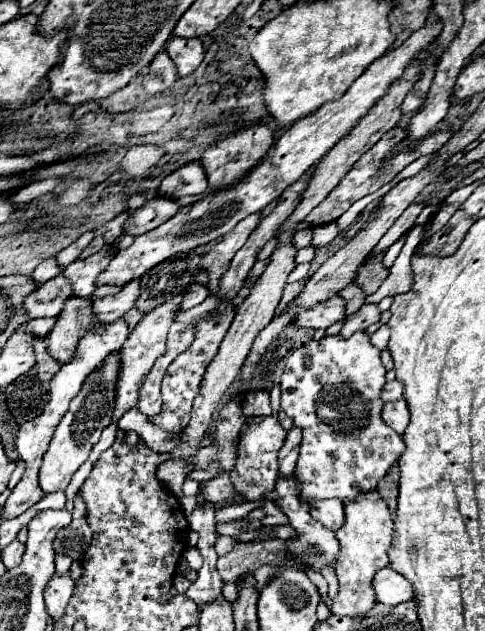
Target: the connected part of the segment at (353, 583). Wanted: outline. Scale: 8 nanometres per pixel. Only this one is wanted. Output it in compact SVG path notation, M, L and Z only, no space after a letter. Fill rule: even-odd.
M368 491L368 495L362 495L360 499L354 499L352 503L344 503L344 527L340 527L340 533L336 533L336 539L340 541L340 559L336 561L336 575L340 581L338 595L334 597L334 603L330 607L336 615L364 615L374 603L374 589L372 579L376 571L388 565L388 547L394 533L394 521L392 513L388 511L388 505L380 497L378 491Z

